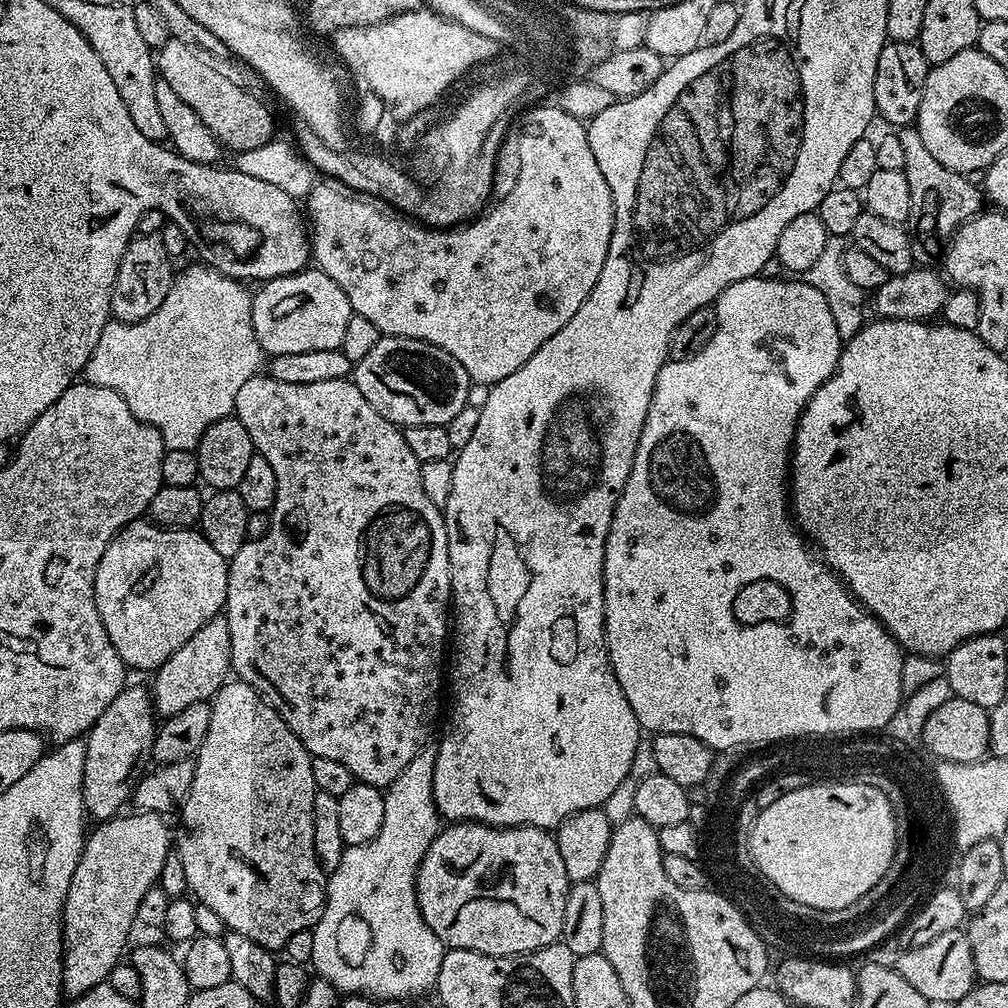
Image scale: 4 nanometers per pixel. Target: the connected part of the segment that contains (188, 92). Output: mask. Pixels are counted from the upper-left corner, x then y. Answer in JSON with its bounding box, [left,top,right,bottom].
[154,38,273,153]

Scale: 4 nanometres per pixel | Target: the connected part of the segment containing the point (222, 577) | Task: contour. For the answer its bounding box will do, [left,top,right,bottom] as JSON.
[94,522,229,674]

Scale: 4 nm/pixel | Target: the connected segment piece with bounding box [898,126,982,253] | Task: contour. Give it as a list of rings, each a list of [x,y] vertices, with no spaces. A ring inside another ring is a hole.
[[[901,127],[898,135],[902,142],[902,150],[906,153],[904,163],[906,182],[910,182],[910,214],[907,227],[910,229],[912,240],[919,247],[921,244],[926,251],[939,253],[942,245],[951,241],[956,235],[961,224],[971,220],[973,216],[980,215],[981,189],[977,185],[975,188],[968,181],[971,179],[965,173],[955,172],[942,166],[942,162],[938,162],[938,158],[934,158],[934,154],[926,150],[926,142],[922,142],[919,131],[915,127]],[[940,243],[942,243],[941,248]]]

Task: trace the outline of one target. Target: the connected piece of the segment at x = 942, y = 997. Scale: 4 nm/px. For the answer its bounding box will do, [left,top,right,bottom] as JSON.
[894,928,978,1005]

